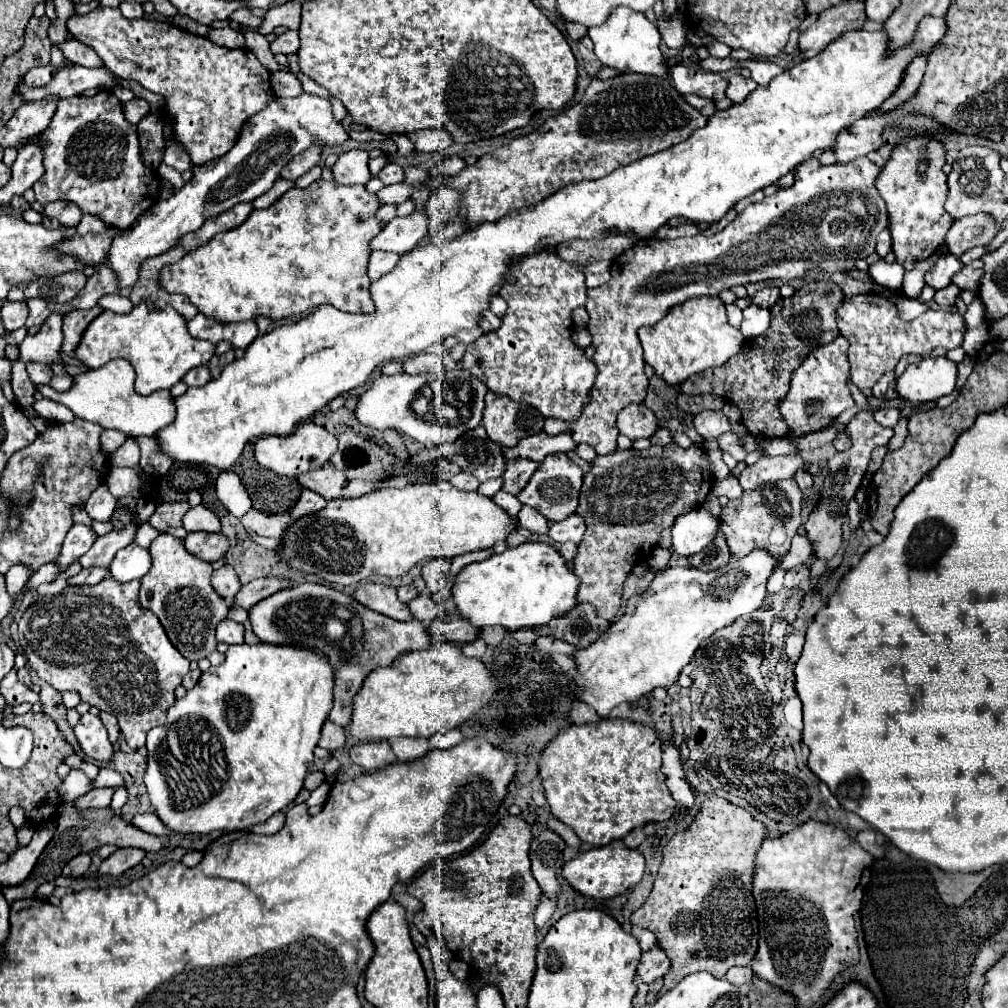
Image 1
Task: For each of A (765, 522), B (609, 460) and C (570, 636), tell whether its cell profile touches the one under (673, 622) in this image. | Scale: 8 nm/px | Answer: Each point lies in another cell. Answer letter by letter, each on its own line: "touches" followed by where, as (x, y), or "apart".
A: touches (755, 549)
B: touches (618, 614)
C: touches (595, 639)

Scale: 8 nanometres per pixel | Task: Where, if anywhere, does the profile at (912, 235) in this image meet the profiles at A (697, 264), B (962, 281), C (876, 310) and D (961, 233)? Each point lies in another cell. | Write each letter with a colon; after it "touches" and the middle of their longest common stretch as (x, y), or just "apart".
A: touches (882, 198)
B: apart
C: apart
D: touches (948, 231)

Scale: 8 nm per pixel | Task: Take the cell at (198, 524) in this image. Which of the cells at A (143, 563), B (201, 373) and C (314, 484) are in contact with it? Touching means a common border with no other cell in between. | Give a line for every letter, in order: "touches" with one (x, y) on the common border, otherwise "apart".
A: apart
B: apart
C: apart

